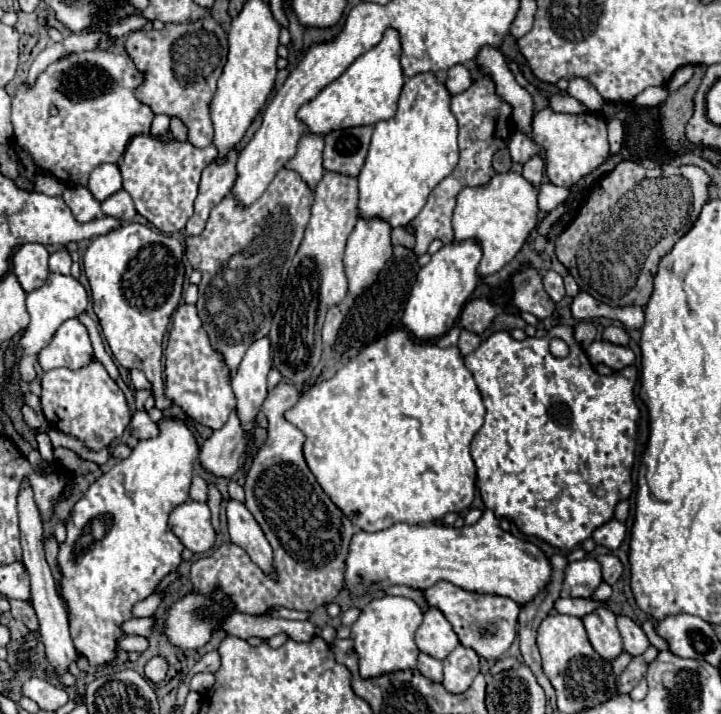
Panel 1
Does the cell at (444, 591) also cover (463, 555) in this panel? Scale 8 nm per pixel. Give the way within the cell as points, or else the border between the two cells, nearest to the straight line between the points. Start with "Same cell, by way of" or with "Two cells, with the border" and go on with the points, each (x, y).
Two cells, with the border (422, 590), (434, 586), (438, 581), (446, 580), (467, 592), (509, 597), (521, 607)

